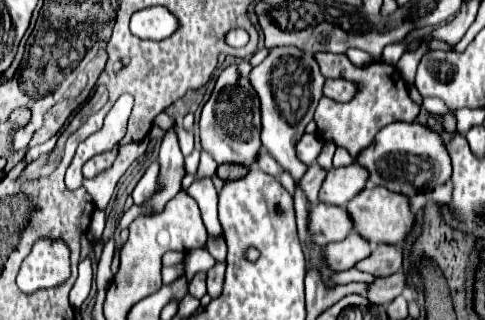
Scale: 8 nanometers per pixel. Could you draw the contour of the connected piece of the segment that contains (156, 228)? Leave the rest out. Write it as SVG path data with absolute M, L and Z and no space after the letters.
M178 194L176 198L172 198L164 212L158 216L150 216L150 218L136 218L129 228L128 241L122 246L120 252L120 270L118 274L122 278L128 276L136 276L142 280L146 280L146 284L154 284L155 291L159 290L162 285L162 254L166 250L178 250L178 252L188 252L194 248L202 248L208 240L206 236L206 228L200 216L200 208L194 202L192 196Z

